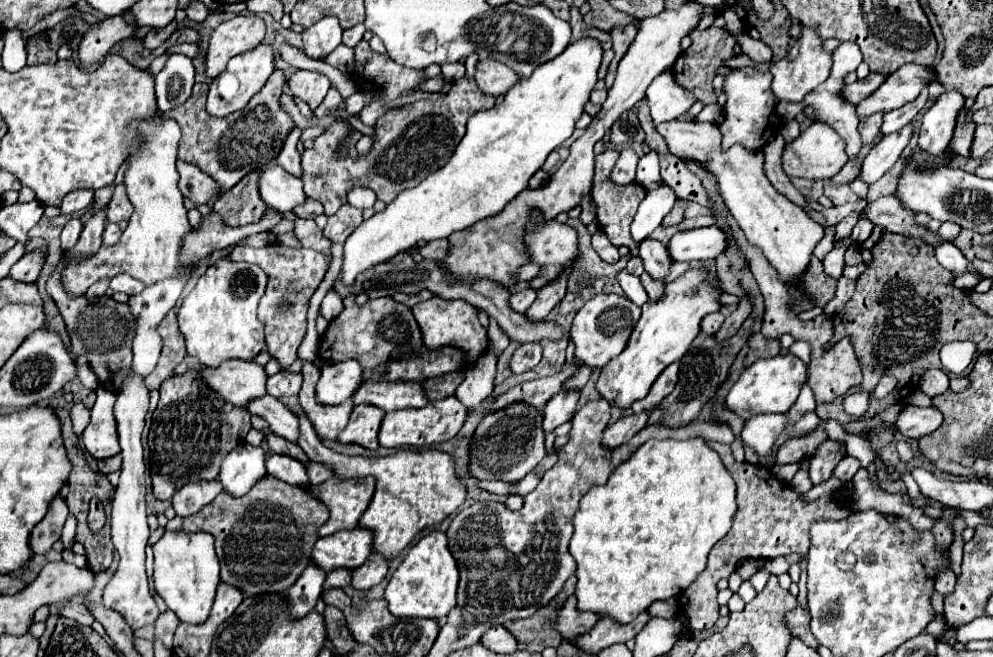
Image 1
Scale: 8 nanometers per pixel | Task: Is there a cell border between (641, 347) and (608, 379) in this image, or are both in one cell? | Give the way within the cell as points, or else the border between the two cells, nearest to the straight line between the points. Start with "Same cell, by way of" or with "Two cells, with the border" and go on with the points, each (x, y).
Same cell, by way of (628, 358), (619, 381)

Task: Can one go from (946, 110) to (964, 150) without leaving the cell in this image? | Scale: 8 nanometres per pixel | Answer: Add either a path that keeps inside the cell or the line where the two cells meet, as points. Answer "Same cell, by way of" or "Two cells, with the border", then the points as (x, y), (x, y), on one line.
Two cells, with the border (949, 149), (950, 141), (952, 141), (953, 139), (953, 132), (955, 129), (958, 113), (962, 109), (964, 109)

